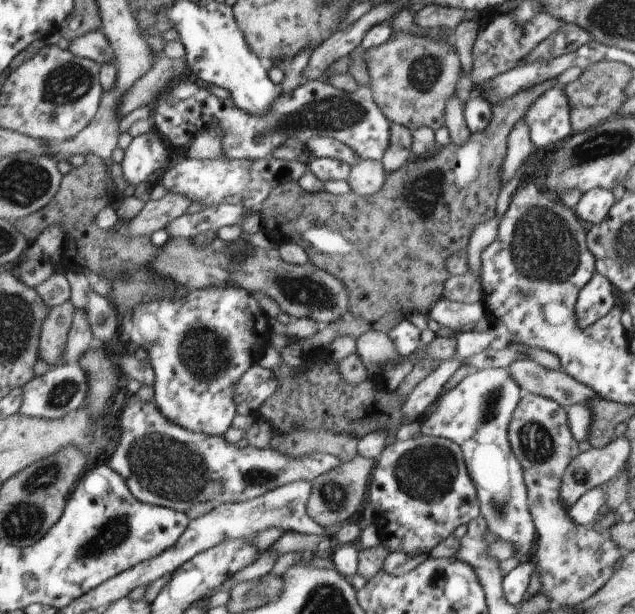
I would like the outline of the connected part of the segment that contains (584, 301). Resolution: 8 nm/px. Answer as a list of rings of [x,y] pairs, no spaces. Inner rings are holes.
[[[595,272],[591,280],[579,291],[576,300],[577,326],[587,328],[599,318],[603,318],[613,308],[614,298],[611,282]]]

